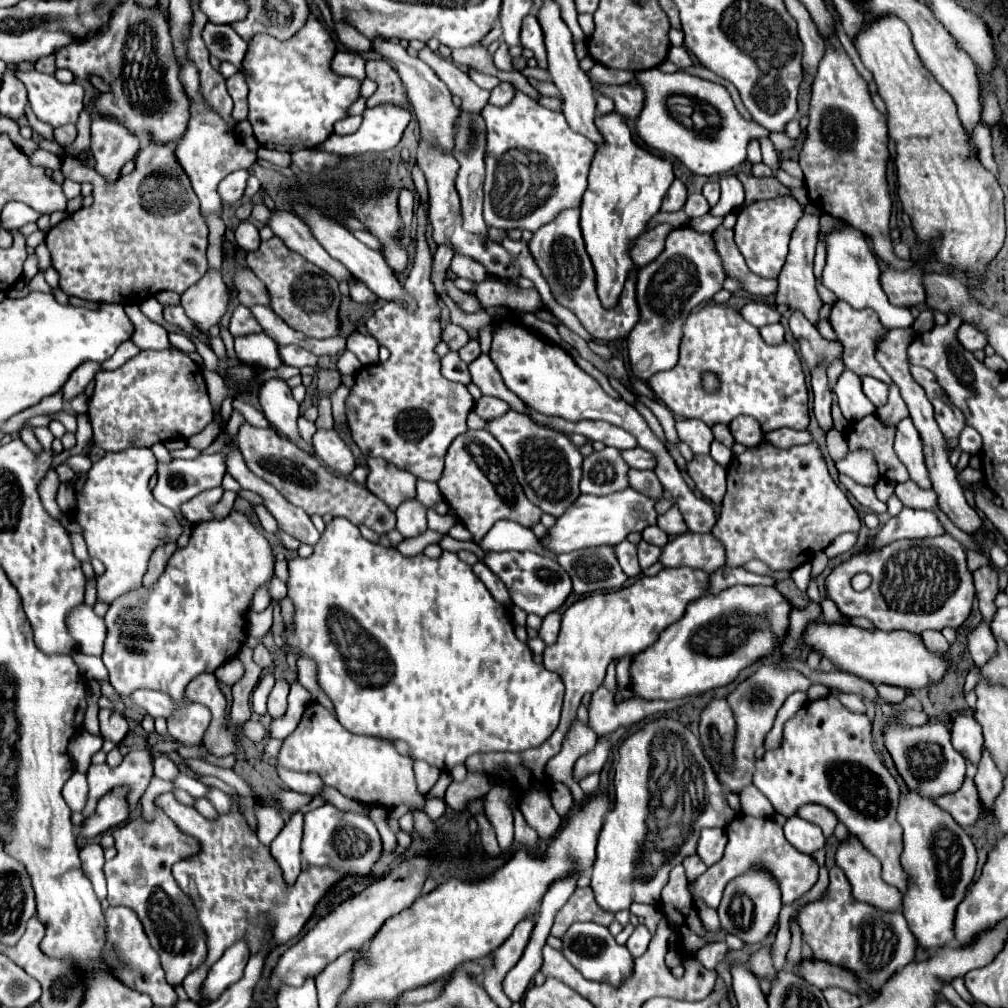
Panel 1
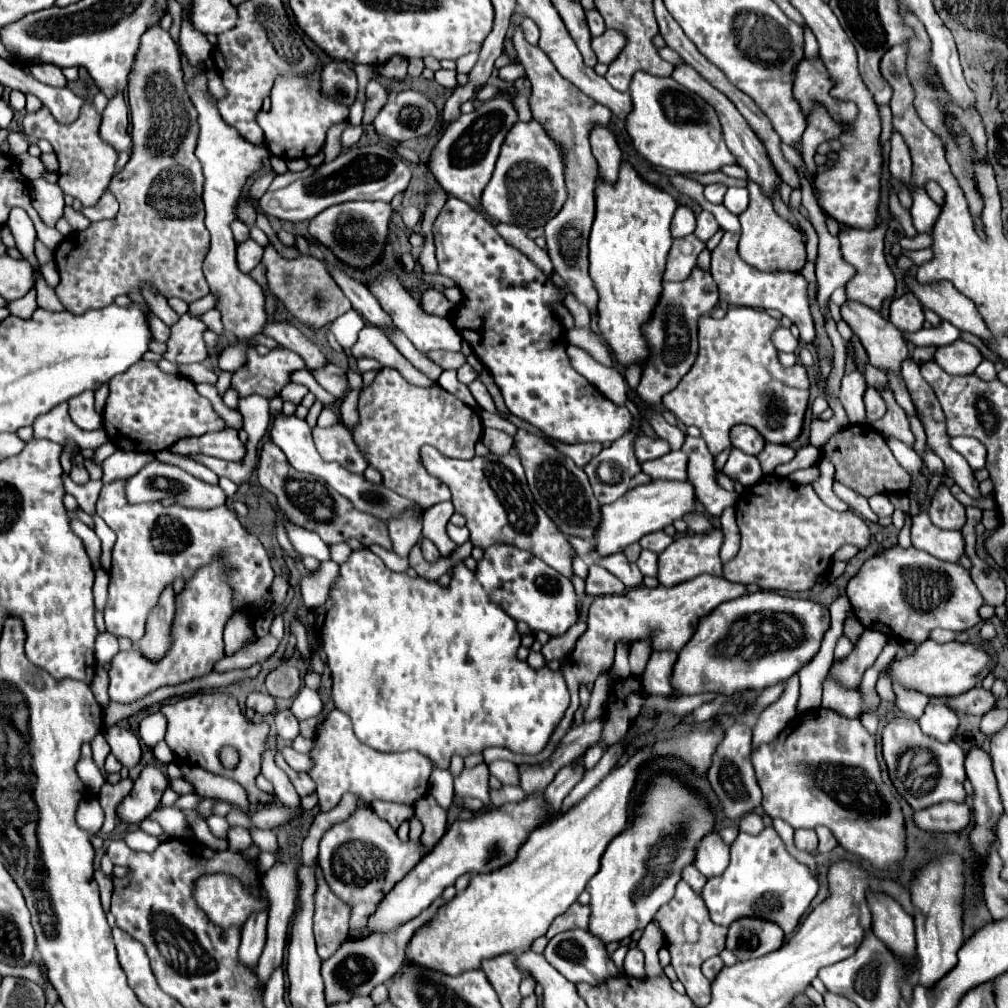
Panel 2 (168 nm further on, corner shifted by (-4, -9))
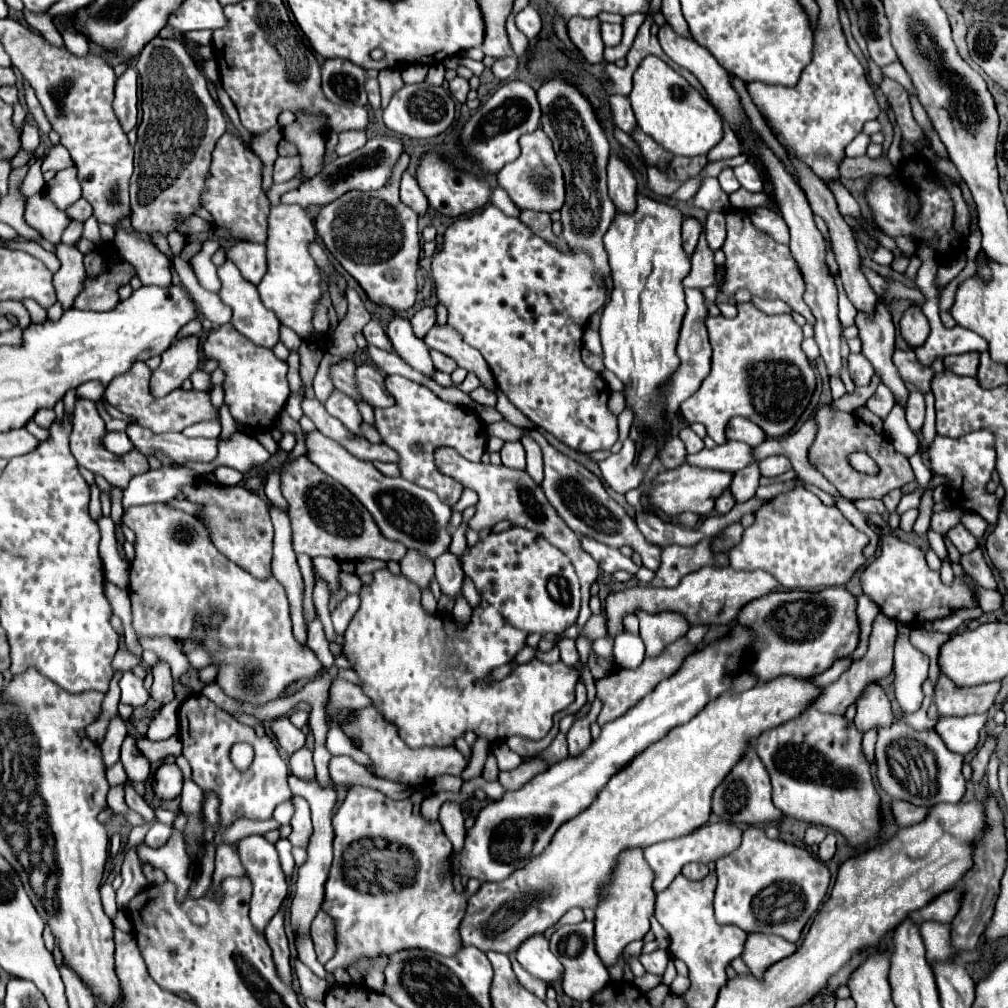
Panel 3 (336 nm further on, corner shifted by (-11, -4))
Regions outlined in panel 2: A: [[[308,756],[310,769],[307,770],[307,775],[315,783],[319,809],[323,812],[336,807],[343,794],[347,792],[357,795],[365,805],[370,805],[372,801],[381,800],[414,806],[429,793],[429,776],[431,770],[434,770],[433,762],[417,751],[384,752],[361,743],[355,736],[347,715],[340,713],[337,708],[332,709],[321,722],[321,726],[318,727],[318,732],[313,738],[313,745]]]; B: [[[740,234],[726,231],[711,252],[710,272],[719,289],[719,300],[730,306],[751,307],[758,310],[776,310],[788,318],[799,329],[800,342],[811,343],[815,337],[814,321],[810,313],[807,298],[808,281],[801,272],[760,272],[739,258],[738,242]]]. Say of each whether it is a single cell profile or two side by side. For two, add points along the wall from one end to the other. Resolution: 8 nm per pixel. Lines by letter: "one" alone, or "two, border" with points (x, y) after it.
A: one
B: one

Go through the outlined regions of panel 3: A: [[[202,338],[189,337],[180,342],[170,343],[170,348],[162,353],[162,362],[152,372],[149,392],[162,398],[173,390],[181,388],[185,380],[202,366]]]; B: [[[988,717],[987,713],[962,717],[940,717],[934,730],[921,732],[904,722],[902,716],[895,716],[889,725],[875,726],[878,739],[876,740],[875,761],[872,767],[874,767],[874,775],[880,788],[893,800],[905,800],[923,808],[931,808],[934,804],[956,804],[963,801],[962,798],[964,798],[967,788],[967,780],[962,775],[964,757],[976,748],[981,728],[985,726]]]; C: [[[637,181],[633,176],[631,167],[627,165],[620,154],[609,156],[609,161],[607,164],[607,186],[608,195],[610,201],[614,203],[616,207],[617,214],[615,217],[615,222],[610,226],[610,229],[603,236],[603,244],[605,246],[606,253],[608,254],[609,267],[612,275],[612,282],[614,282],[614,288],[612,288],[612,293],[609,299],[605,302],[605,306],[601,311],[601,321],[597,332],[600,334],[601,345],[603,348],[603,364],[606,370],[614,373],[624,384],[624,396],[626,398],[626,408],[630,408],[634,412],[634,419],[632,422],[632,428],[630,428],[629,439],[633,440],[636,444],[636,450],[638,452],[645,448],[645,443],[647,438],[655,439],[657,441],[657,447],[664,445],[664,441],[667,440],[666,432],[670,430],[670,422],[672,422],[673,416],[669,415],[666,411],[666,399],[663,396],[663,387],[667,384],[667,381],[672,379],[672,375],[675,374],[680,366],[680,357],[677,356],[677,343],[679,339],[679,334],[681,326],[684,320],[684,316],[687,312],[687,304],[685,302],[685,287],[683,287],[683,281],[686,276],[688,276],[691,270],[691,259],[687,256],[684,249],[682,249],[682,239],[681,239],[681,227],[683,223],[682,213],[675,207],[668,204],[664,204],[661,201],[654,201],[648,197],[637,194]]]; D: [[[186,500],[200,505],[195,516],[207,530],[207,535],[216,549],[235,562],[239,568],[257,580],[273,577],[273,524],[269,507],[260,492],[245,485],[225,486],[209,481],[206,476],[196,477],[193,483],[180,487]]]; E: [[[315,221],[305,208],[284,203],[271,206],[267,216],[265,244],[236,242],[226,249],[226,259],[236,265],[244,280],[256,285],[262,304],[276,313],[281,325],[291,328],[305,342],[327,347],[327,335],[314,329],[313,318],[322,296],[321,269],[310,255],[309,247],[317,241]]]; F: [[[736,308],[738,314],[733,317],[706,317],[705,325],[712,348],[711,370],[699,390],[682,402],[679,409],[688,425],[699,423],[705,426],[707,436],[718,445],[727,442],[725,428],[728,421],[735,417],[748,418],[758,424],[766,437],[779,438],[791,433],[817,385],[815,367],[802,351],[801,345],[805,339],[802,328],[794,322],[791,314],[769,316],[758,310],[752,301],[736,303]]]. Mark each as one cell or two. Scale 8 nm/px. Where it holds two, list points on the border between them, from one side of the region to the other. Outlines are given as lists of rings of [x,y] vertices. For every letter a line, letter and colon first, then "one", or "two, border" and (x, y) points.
A: one
B: two, border (935, 729), (941, 741), (951, 751), (963, 757)
C: two, border (638, 194), (634, 211), (631, 213), (617, 213)
D: one
E: two, border (265, 244), (266, 270), (256, 285)
F: one

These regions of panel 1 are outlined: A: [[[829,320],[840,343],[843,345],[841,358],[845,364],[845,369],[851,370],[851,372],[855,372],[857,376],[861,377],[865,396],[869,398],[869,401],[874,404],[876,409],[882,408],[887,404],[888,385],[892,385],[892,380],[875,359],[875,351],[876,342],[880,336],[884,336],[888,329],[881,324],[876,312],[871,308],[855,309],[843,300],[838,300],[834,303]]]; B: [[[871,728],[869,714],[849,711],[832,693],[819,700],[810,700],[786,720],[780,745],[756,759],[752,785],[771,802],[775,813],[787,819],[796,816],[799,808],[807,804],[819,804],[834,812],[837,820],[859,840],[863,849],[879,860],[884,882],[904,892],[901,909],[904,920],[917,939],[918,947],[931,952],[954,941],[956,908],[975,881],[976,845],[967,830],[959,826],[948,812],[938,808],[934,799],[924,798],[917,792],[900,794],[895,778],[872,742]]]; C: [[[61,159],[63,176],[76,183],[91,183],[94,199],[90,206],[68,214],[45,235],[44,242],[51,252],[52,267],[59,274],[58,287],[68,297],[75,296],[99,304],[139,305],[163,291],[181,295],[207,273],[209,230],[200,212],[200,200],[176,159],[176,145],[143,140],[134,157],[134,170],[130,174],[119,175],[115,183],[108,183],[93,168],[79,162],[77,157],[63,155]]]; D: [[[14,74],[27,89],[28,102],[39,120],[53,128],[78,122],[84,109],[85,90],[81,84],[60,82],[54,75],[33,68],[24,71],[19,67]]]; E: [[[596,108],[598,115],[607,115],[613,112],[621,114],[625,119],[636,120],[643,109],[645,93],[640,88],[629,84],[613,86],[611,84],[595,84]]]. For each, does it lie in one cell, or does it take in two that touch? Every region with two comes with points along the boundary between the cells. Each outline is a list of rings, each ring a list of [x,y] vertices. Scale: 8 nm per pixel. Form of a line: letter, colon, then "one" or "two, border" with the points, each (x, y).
A: two, border (861, 377), (863, 375), (871, 375), (887, 385)
B: two, border (900, 794), (895, 818), (902, 831), (903, 849), (899, 861), (907, 877), (905, 892)
C: one
D: one
E: two, border (596, 93), (606, 95), (613, 102), (614, 111)

